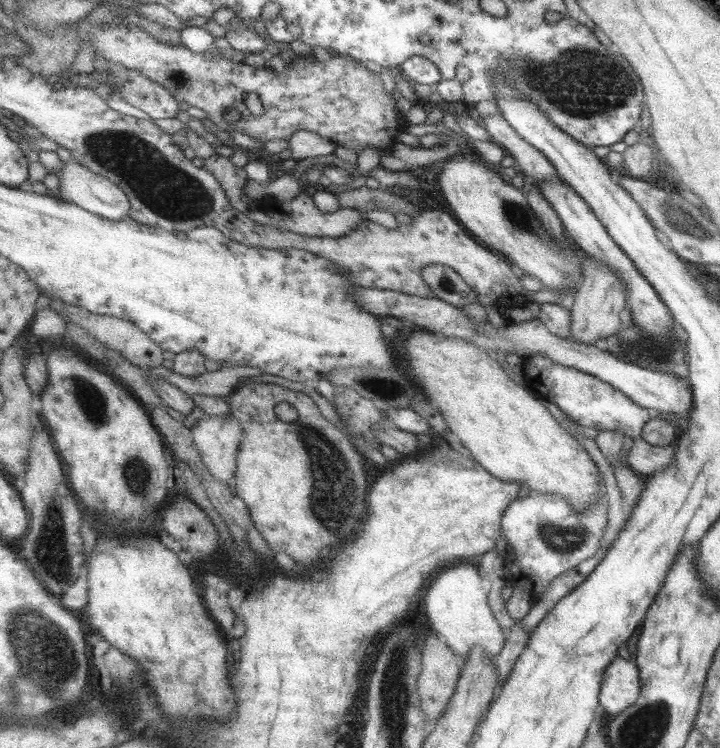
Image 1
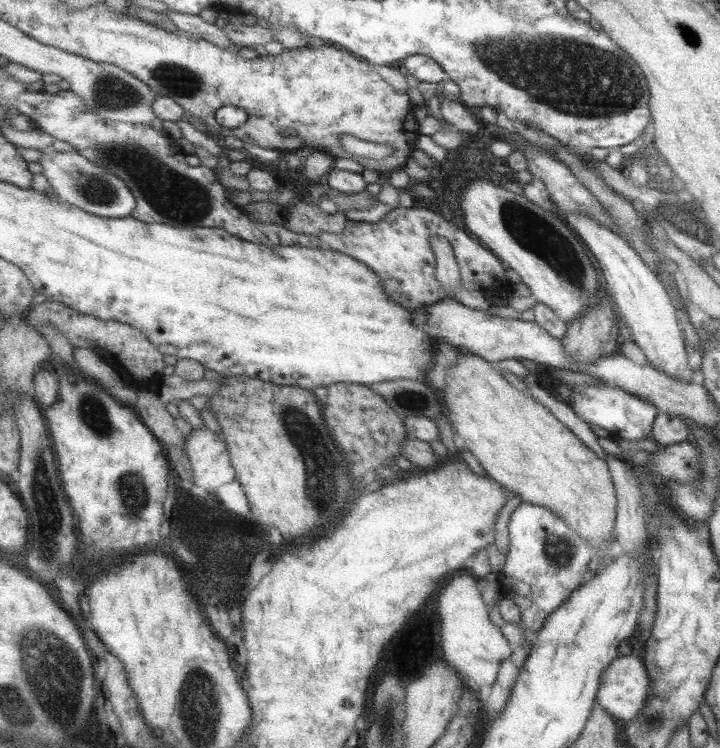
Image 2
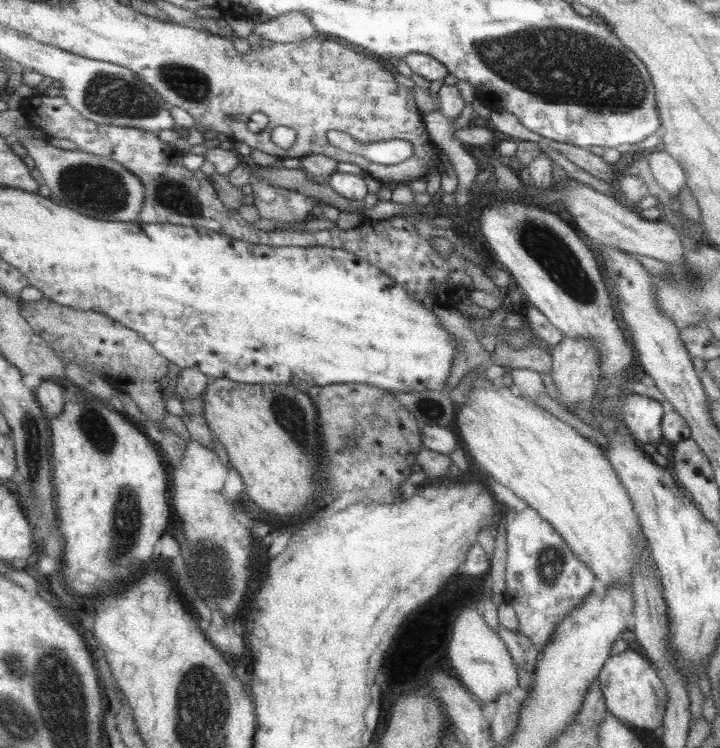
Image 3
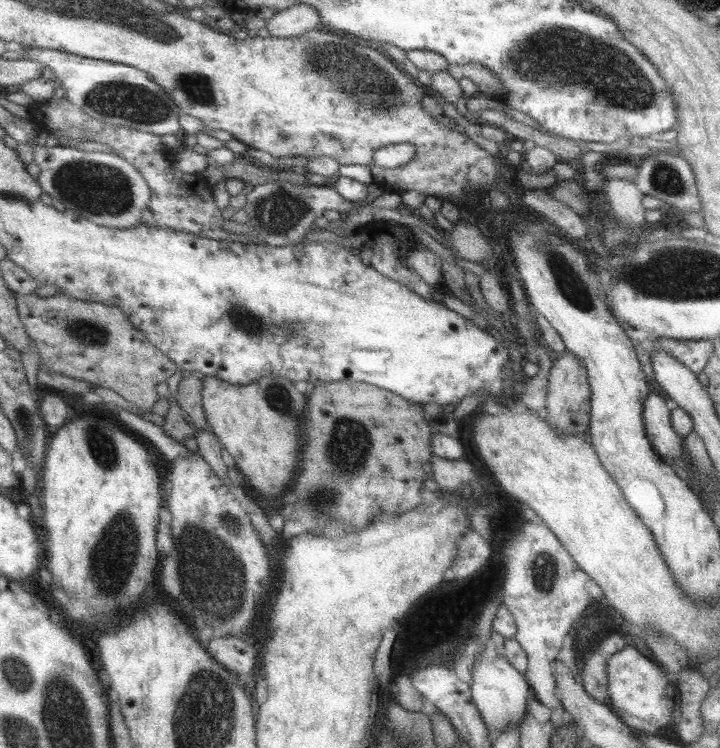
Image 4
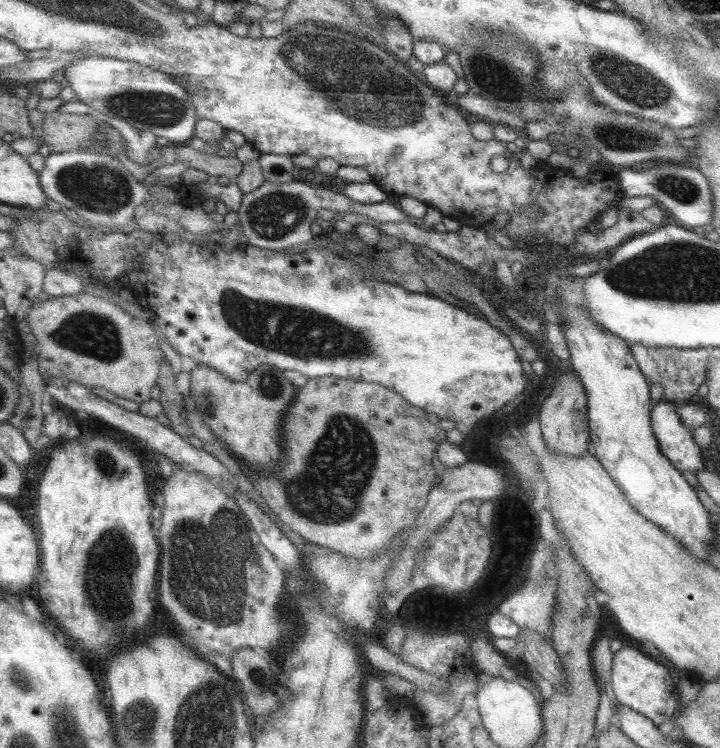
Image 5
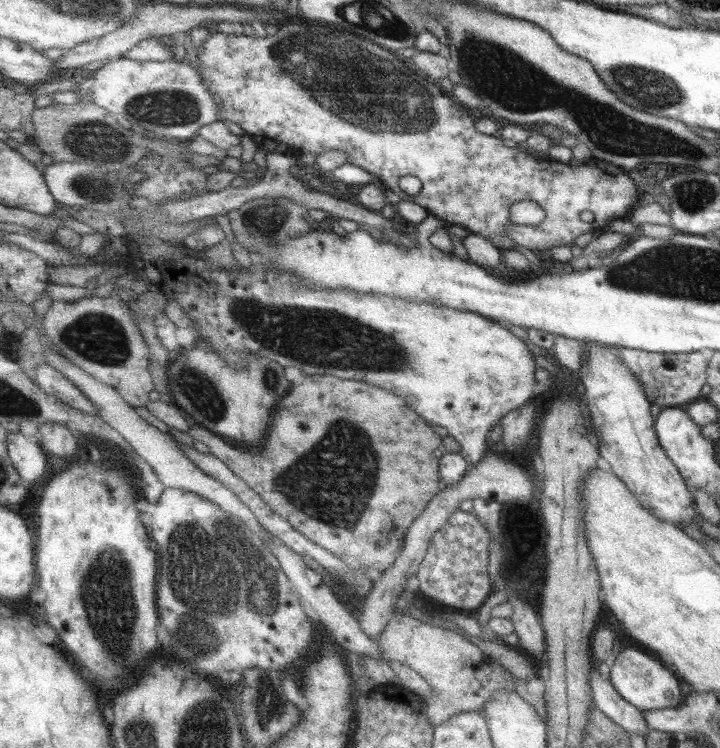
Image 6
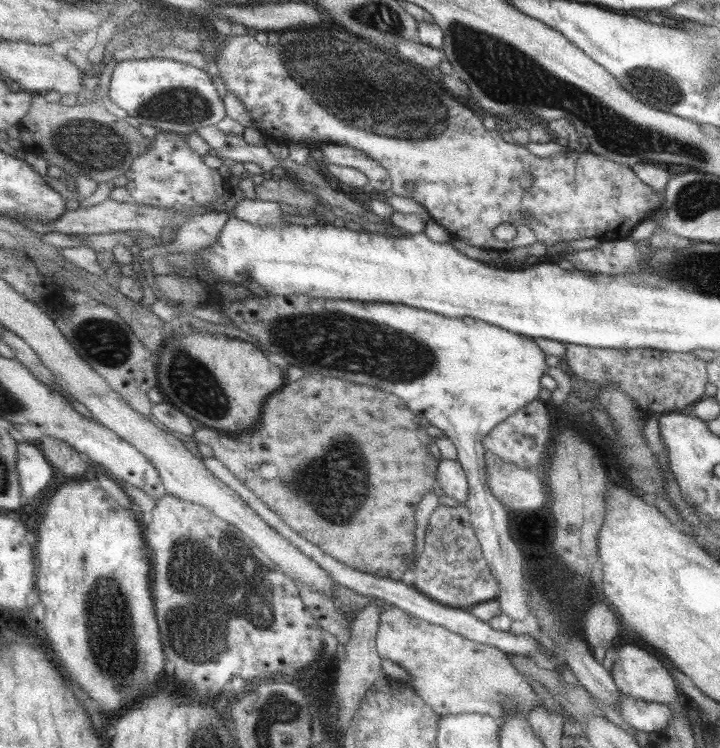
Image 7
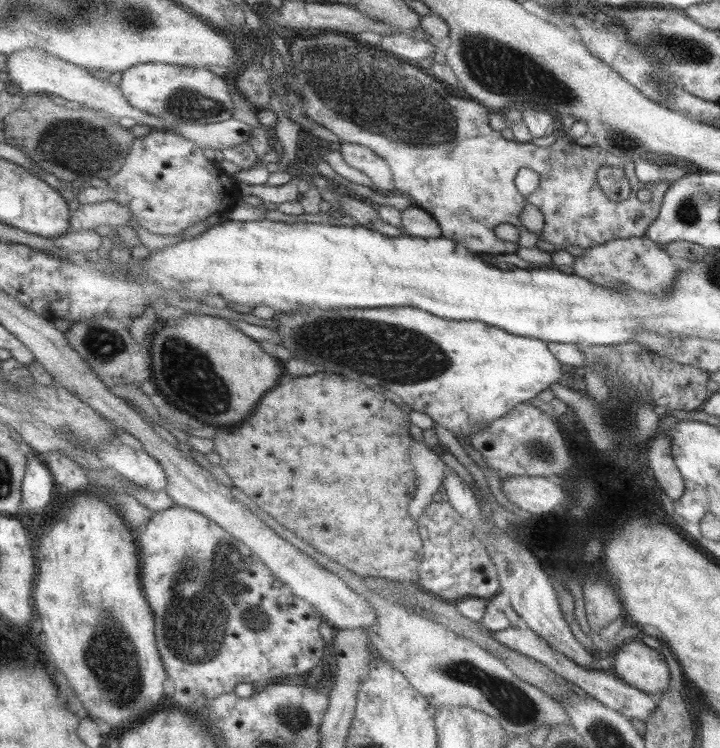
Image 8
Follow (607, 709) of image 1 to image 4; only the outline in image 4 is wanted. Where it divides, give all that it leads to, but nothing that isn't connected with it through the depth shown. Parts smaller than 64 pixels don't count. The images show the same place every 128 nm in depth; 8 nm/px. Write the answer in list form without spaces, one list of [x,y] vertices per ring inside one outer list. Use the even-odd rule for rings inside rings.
[[[625,646],[619,651],[615,651],[607,660],[608,673],[608,700],[610,706],[624,710],[631,716],[636,716],[645,722],[654,725],[660,732],[670,721],[673,705],[675,704],[675,687],[670,686],[670,682],[661,667],[653,661],[639,653],[631,646]]]

